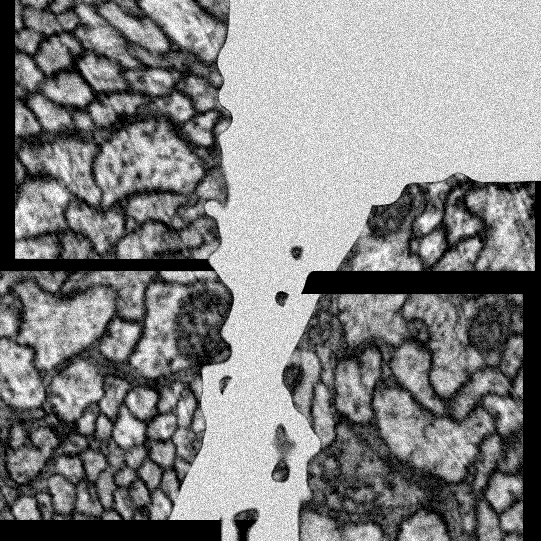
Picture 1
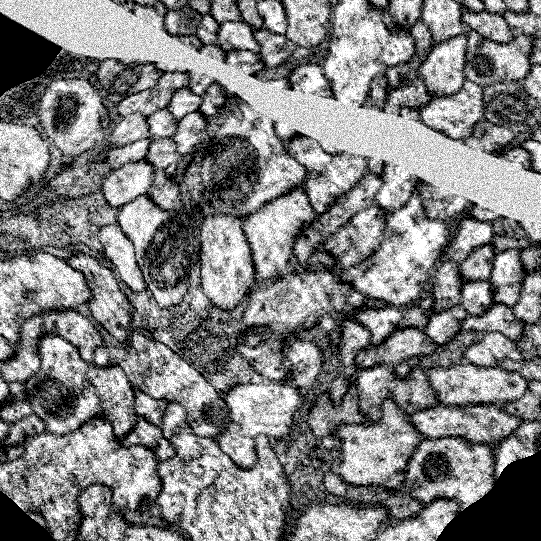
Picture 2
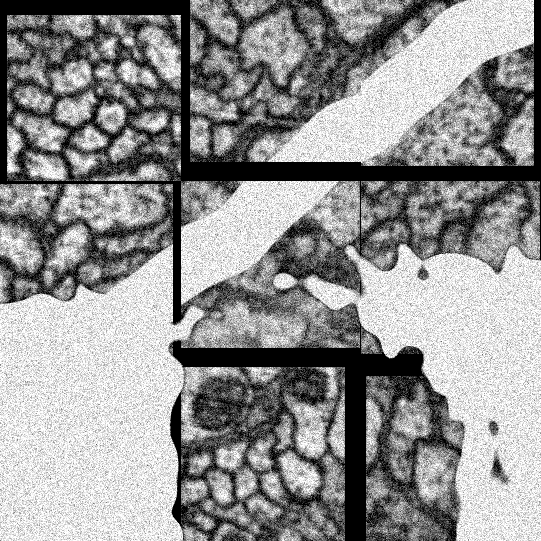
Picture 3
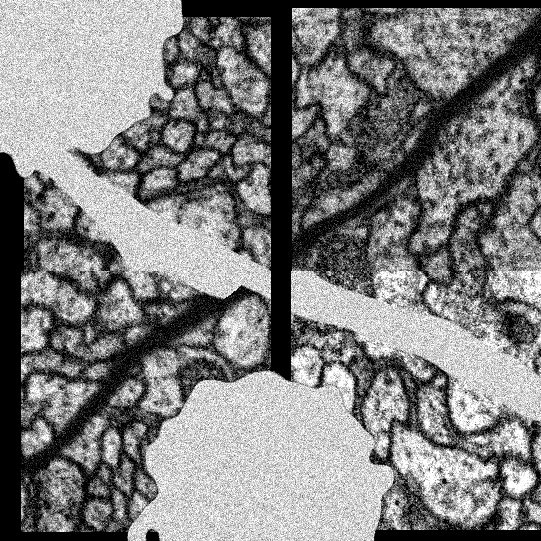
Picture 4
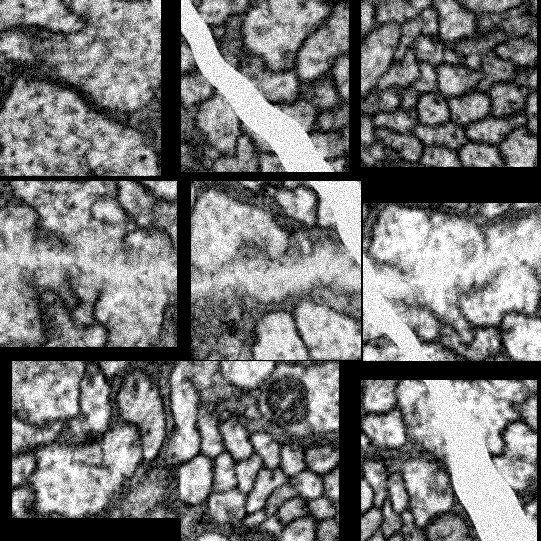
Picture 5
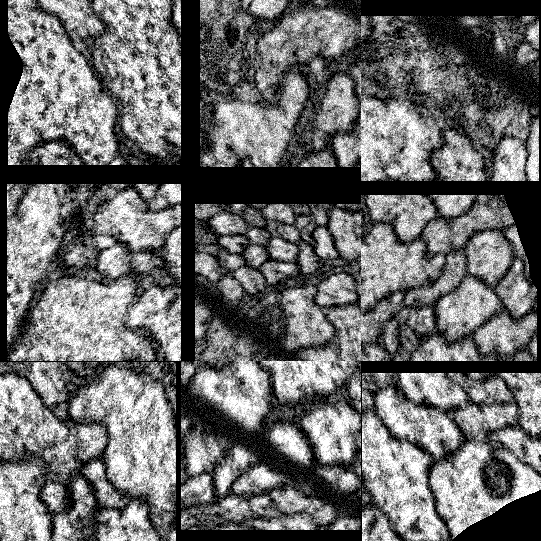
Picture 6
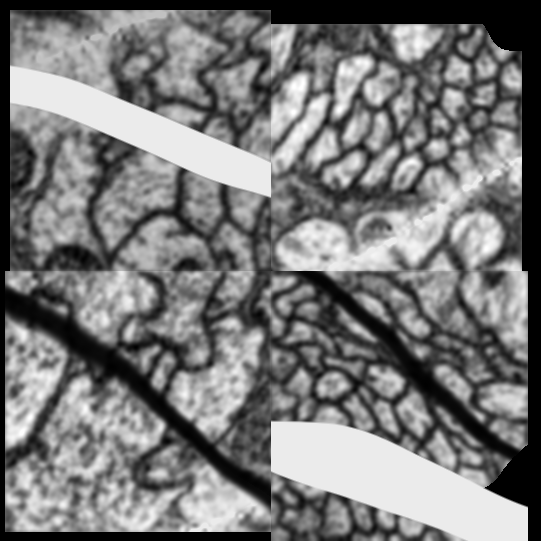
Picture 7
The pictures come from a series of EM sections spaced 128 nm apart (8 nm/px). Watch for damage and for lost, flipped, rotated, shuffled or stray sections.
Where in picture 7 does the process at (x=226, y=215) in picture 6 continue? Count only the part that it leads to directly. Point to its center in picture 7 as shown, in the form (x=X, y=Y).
(x=454, y=103)

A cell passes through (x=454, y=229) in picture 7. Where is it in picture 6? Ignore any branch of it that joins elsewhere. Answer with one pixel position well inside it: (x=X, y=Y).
(x=337, y=289)

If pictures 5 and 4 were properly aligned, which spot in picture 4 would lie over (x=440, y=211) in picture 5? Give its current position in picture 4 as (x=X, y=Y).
(x=170, y=203)

